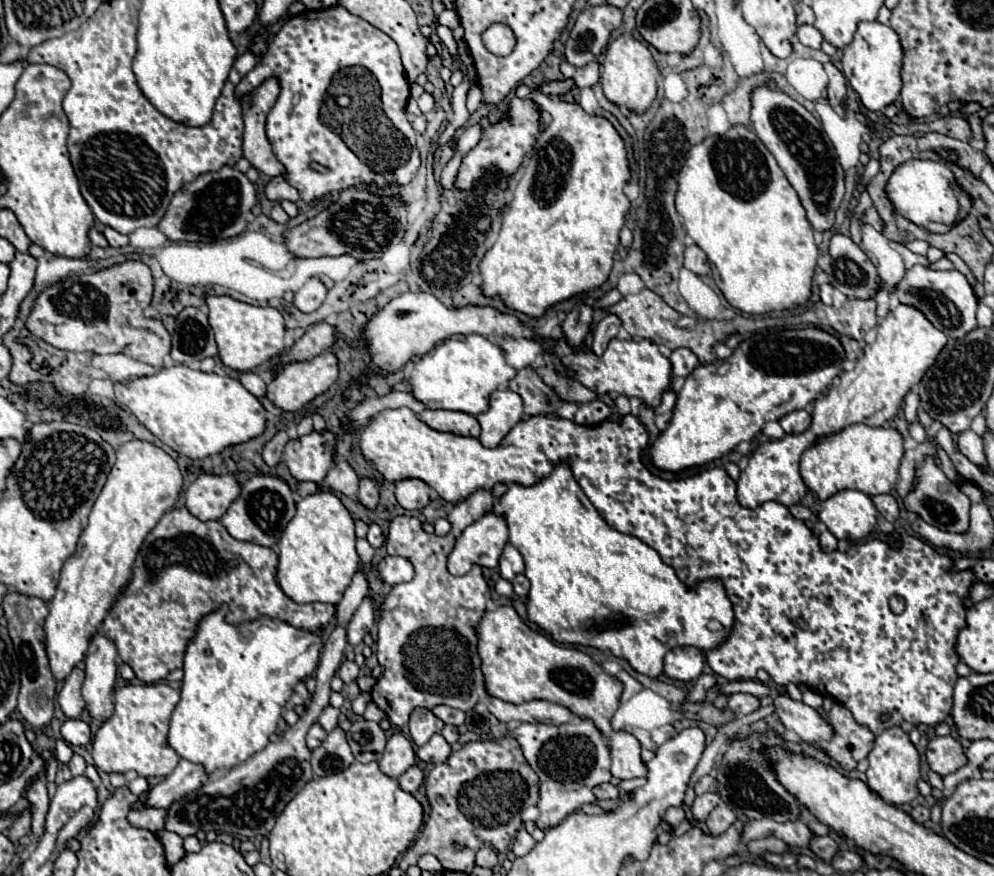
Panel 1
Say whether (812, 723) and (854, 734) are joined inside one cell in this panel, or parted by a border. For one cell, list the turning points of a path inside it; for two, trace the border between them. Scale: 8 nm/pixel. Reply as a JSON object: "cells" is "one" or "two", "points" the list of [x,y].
{"cells":"two","points":[[814,744],[820,741],[829,741],[832,738],[833,729],[832,727],[830,727],[830,725],[828,725],[828,722],[825,717]]}

